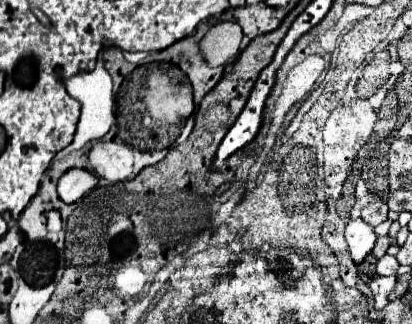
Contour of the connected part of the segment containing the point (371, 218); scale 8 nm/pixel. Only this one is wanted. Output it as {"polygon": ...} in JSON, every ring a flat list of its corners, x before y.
{"polygon":[[375,200,371,204,367,204,361,210,361,218,369,224,369,226,379,226,381,222,387,220,387,204,383,200]]}

